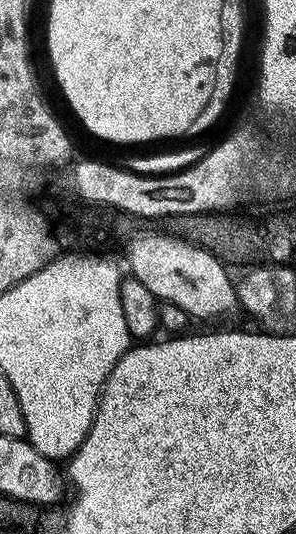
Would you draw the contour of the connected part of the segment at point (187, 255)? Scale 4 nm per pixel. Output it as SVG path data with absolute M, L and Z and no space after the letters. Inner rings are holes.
M145 233L127 246L130 273L160 303L168 302L195 318L219 318L235 306L235 288L227 276L228 269L208 251L169 236Z

